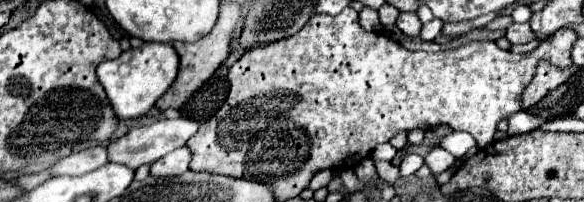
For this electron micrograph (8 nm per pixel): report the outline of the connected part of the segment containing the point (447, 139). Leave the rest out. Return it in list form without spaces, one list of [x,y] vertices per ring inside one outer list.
[[[451,131],[441,139],[443,149],[447,149],[455,159],[461,159],[471,147],[475,147],[475,139],[465,131]]]

